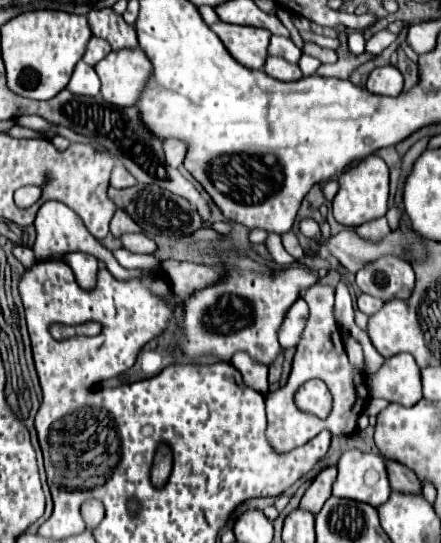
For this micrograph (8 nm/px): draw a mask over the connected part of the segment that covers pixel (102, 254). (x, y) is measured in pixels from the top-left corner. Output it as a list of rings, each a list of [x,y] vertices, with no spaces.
[[[48,201],[48,203],[44,203],[40,207],[40,211],[38,211],[38,215],[36,215],[34,227],[36,227],[36,233],[38,233],[36,243],[32,247],[34,255],[36,255],[36,261],[48,259],[52,255],[66,255],[66,253],[72,253],[72,251],[84,251],[84,253],[90,253],[96,259],[104,261],[106,267],[108,267],[108,271],[116,279],[120,279],[120,281],[126,281],[126,279],[142,279],[144,281],[144,279],[154,279],[156,277],[154,271],[150,271],[150,269],[124,269],[124,267],[120,267],[118,261],[114,259],[114,255],[96,237],[92,237],[92,233],[84,227],[82,219],[74,211],[70,211],[70,207],[62,205],[60,201]]]

